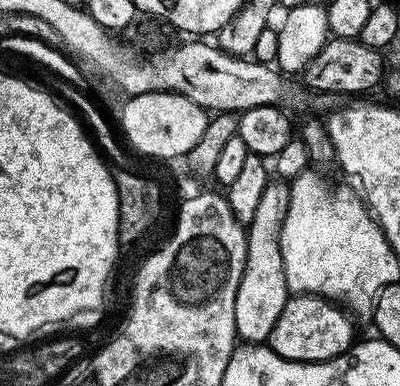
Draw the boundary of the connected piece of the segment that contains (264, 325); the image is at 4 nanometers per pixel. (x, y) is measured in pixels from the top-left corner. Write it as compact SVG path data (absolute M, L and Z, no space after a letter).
M268 181L265 193L257 204L257 213L245 226L247 255L241 284L237 288L235 333L247 344L263 344L270 339L273 324L277 324L277 316L281 316L289 297L285 280L285 264L281 260L281 228L289 212L290 195L290 189L282 181Z

